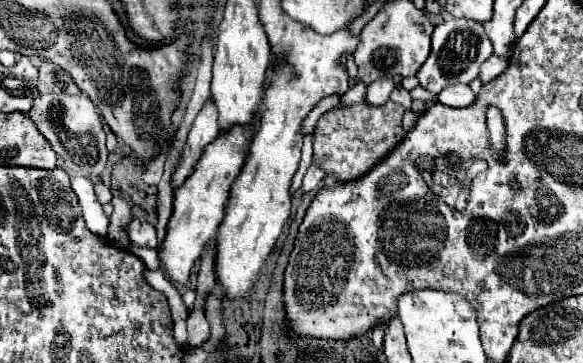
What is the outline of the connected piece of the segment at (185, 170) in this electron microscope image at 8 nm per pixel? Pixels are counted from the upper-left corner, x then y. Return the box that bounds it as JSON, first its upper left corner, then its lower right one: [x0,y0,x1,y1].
[172,102,218,188]

